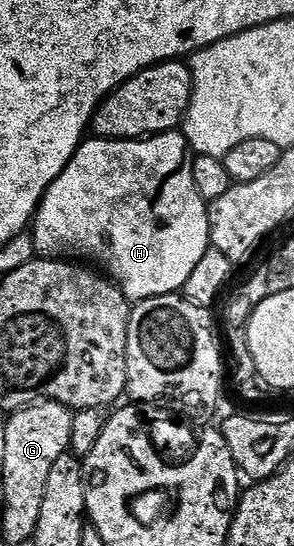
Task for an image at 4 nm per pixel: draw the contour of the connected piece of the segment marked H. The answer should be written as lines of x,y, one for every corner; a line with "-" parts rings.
182,131
141,140
87,138
39,204
33,221
35,251
49,260
70,258
102,270
119,285
128,301
169,296
182,290
197,262
211,247
208,207
193,182
193,153

